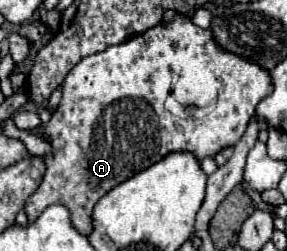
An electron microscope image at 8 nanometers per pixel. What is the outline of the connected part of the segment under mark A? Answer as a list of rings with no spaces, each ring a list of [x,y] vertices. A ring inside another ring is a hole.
[[[176,17],[168,27],[156,25],[146,33],[82,59],[64,79],[62,101],[56,109],[58,113],[52,113],[48,123],[32,129],[34,135],[48,137],[52,153],[42,157],[46,165],[44,179],[24,207],[28,221],[36,221],[42,209],[50,205],[64,205],[70,211],[72,227],[80,235],[88,235],[92,229],[92,209],[110,189],[162,161],[170,153],[186,151],[202,161],[204,157],[214,157],[224,147],[234,147],[244,135],[248,121],[254,117],[258,101],[266,95],[270,95],[270,73],[258,69],[258,65],[250,61],[232,57],[232,53],[222,53],[222,49],[214,45],[210,31],[196,27],[186,17]],[[170,71],[178,75],[176,85],[172,85]],[[172,93],[182,107],[192,111],[190,115],[176,117],[166,109],[166,97]],[[152,111],[158,115],[158,125],[152,125]]]

